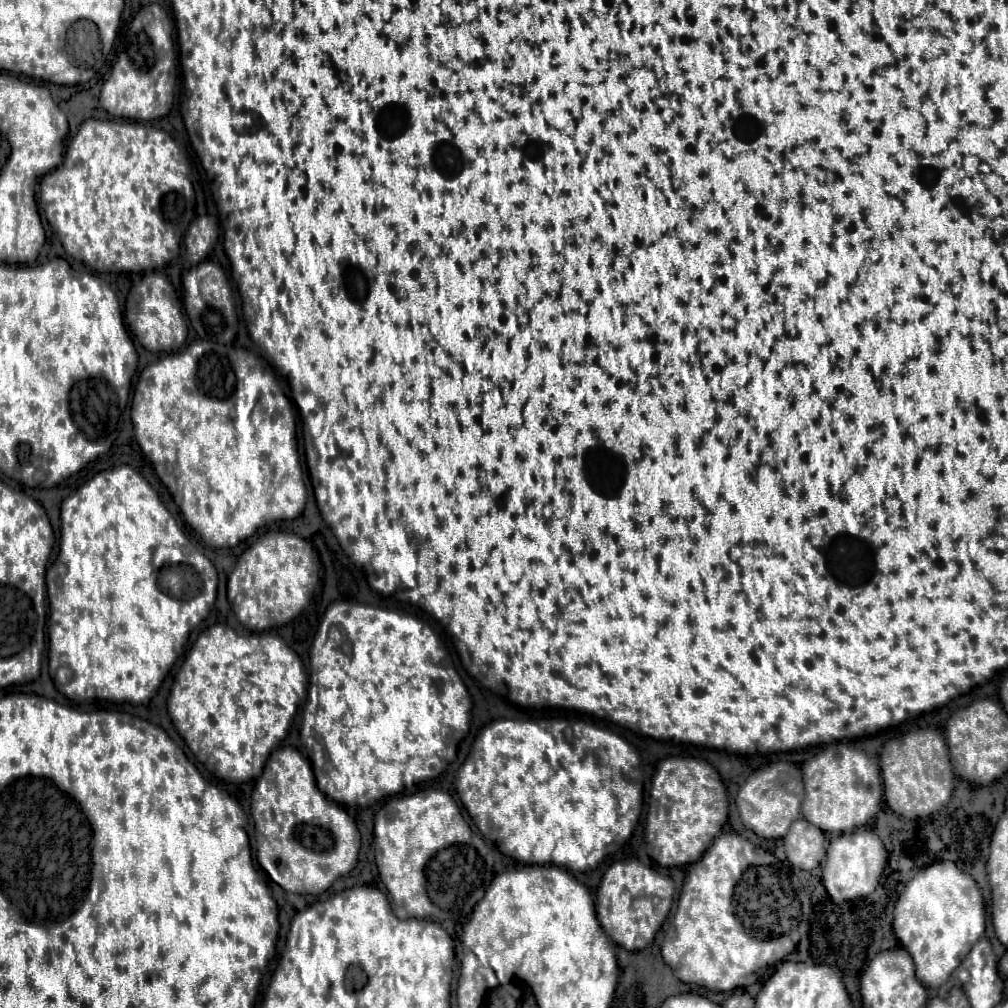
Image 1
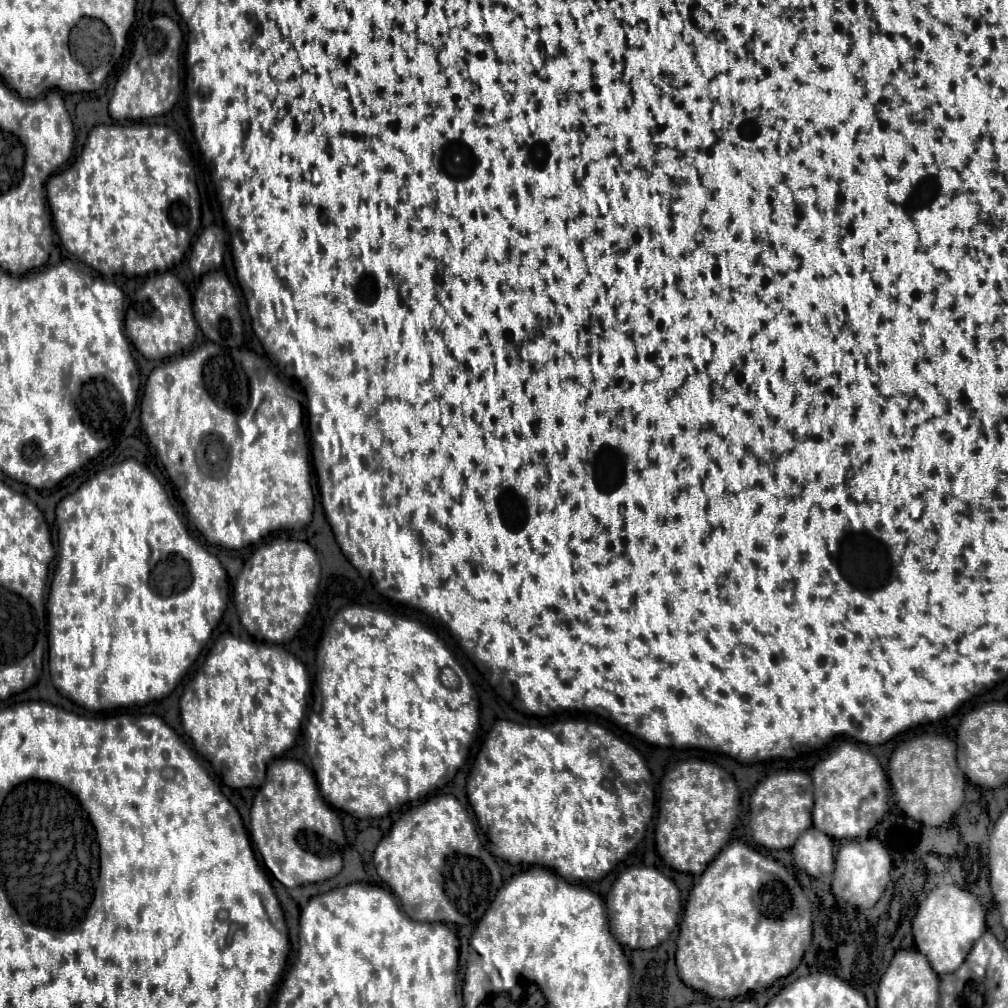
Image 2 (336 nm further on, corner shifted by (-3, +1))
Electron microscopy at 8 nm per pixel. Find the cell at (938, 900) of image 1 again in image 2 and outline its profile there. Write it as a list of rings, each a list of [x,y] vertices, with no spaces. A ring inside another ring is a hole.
[[[944,884],[928,892],[926,900],[920,904],[916,918],[912,922],[912,934],[916,948],[928,958],[930,966],[942,976],[954,972],[966,960],[974,942],[984,934],[986,920],[980,902],[970,892],[958,888],[956,884]]]

